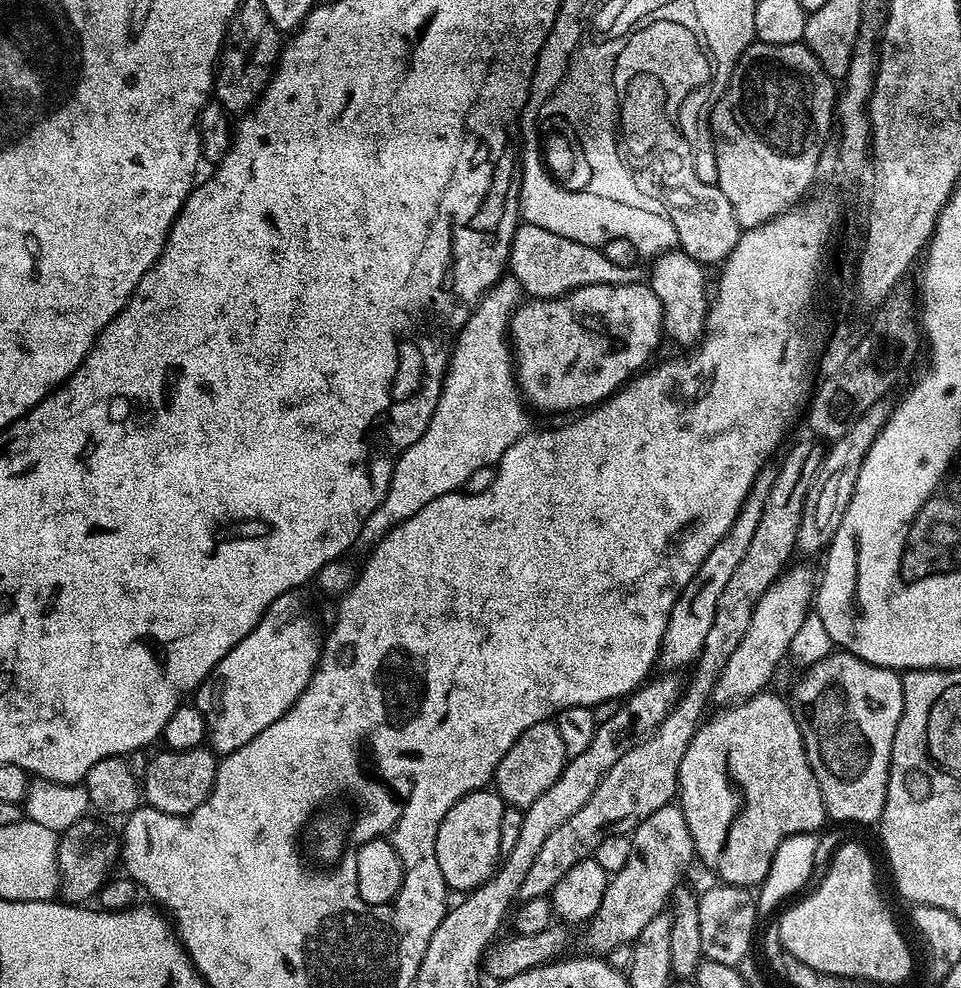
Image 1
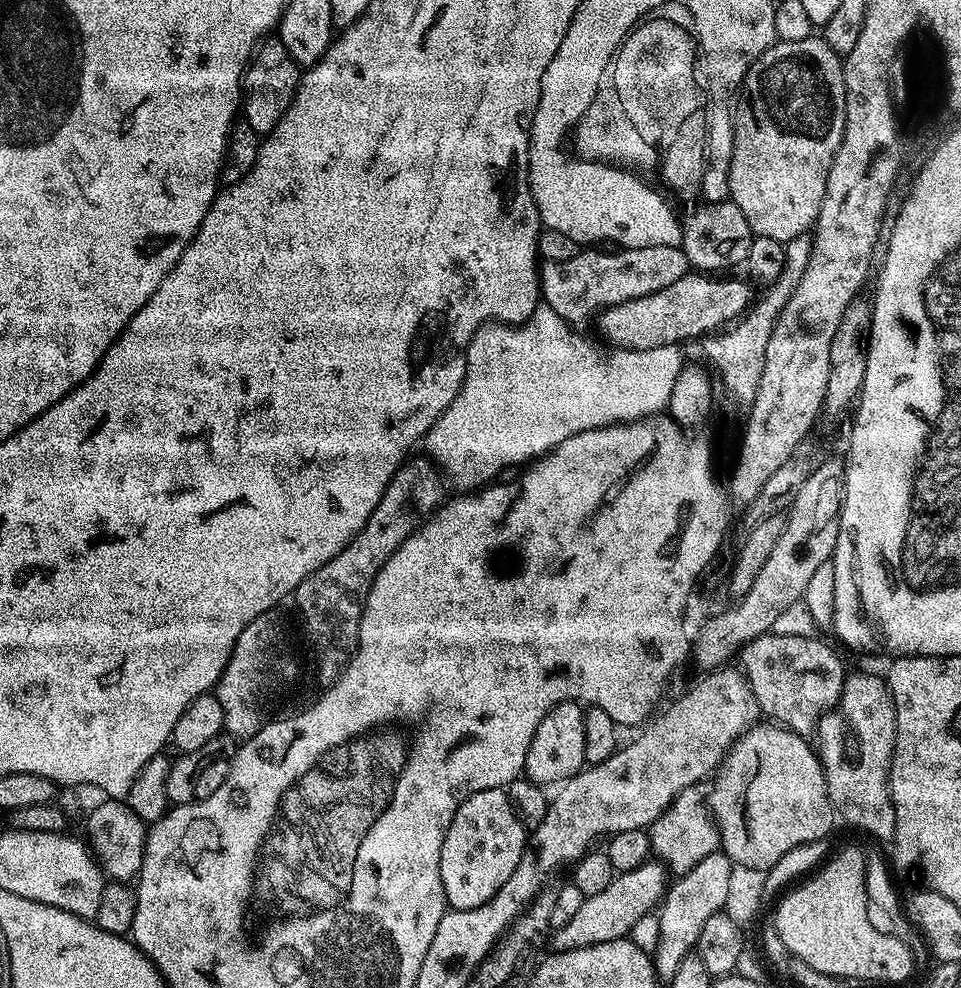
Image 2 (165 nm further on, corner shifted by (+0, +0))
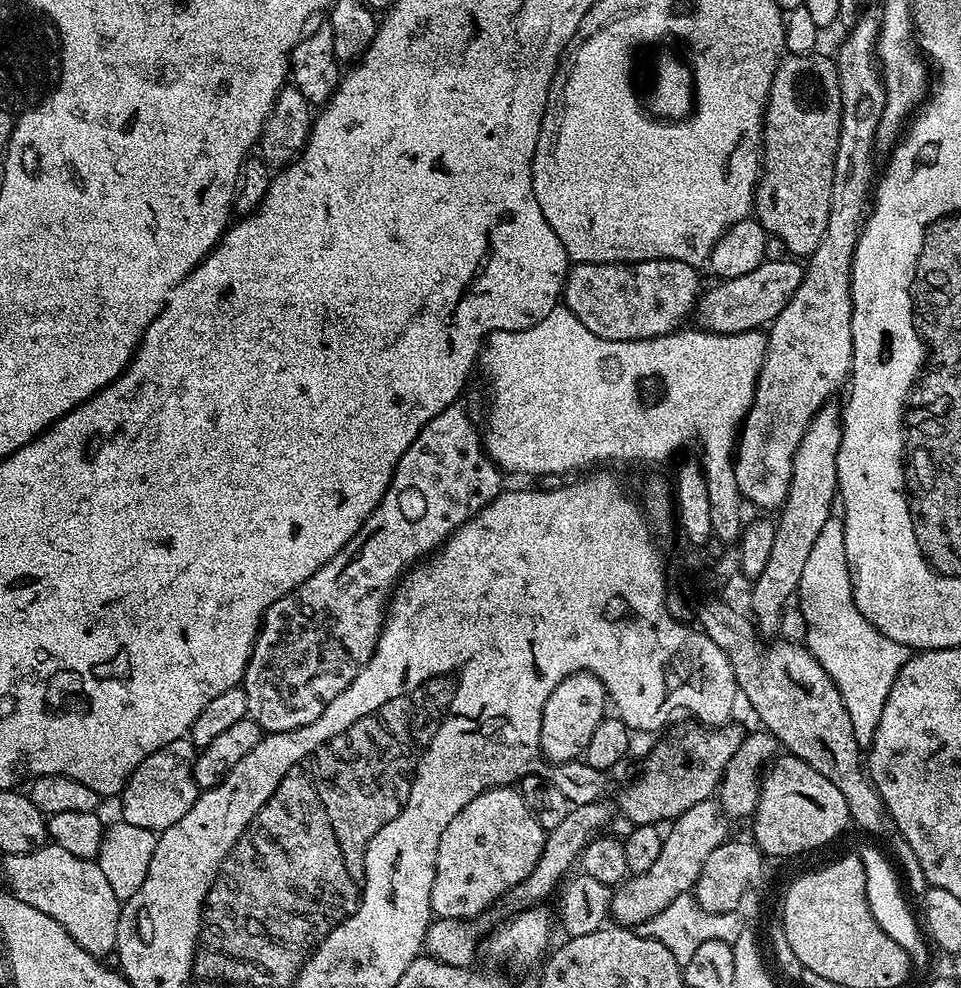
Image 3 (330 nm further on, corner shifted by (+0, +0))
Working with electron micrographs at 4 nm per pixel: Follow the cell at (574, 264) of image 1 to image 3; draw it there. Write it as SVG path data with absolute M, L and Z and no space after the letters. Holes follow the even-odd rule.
M670 258L638 260L630 264L572 264L568 269L568 276L564 279L562 304L563 307L572 311L574 318L578 318L578 322L582 322L582 326L586 326L586 330L590 330L590 334L598 334L598 338L606 338L607 340L652 340L656 336L667 336L677 331L683 325L680 323L687 318L688 312L690 316L702 292L700 276L696 272L699 272L697 265L678 262Z

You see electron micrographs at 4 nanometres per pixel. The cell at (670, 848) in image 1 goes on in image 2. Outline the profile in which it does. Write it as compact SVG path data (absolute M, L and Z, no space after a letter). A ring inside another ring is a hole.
M700 784L686 786L674 802L653 823L650 829L652 838L652 851L660 857L671 869L676 868L675 875L682 877L688 873L702 858L706 858L712 852L721 847L720 830L712 815L710 796L703 792Z

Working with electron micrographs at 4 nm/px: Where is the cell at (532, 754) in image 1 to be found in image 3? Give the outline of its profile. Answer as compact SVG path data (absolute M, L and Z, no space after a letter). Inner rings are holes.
M589 672L570 674L558 686L554 686L554 694L546 698L546 706L542 710L542 730L540 731L540 751L548 762L575 760L583 757L586 746L590 742L590 734L594 734L598 722L606 715L606 693L602 682Z

